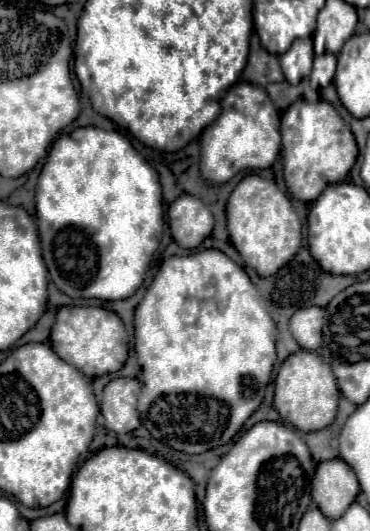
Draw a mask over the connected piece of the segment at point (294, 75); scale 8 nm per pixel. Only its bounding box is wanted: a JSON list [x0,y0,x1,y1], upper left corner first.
[280,37,314,85]

